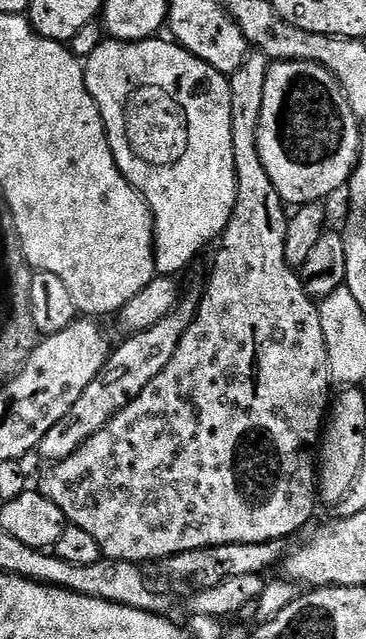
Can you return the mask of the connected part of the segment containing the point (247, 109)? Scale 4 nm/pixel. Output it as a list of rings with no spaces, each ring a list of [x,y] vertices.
[[[251,52],[246,55],[245,60],[236,67],[234,73],[229,75],[230,91],[232,92],[232,156],[236,164],[236,204],[232,216],[226,225],[226,231],[222,233],[218,250],[218,263],[214,266],[214,275],[210,278],[210,283],[206,286],[206,295],[201,295],[198,311],[192,320],[192,324],[188,328],[188,332],[184,332],[184,340],[180,340],[180,348],[176,348],[176,356],[172,356],[172,360],[168,360],[168,368],[164,368],[164,372],[160,372],[160,376],[156,376],[156,380],[152,380],[152,384],[148,384],[148,388],[144,388],[144,392],[140,392],[140,396],[136,396],[136,400],[132,400],[132,404],[128,404],[128,408],[124,408],[120,412],[116,412],[116,416],[112,416],[112,420],[108,420],[108,424],[104,424],[104,428],[100,428],[100,432],[96,432],[96,436],[92,436],[83,446],[76,448],[76,452],[72,452],[72,456],[68,456],[64,460],[47,465],[46,471],[42,474],[42,479],[36,483],[38,493],[43,494],[48,500],[52,500],[52,504],[56,504],[56,508],[60,508],[60,512],[64,512],[67,523],[76,528],[84,528],[84,532],[88,532],[88,536],[92,536],[92,540],[96,540],[96,544],[100,544],[103,555],[112,560],[124,560],[125,562],[137,562],[139,564],[157,564],[163,558],[171,558],[177,554],[184,552],[192,552],[200,548],[208,548],[209,546],[219,546],[220,544],[260,544],[261,542],[271,542],[272,540],[280,540],[281,538],[289,539],[290,534],[294,534],[297,530],[302,530],[310,522],[310,517],[314,514],[314,502],[318,498],[318,468],[316,465],[316,451],[320,446],[322,431],[326,425],[326,415],[330,409],[332,401],[332,383],[330,380],[330,369],[328,368],[328,344],[324,344],[324,328],[320,328],[320,312],[318,311],[318,302],[311,298],[306,286],[302,282],[299,271],[288,264],[288,256],[284,248],[284,236],[286,235],[286,223],[288,221],[288,206],[283,202],[280,192],[276,192],[276,184],[272,184],[272,180],[268,177],[268,171],[264,168],[264,160],[260,160],[260,148],[258,147],[258,133],[260,132],[260,111],[264,108],[264,84],[268,81],[268,72],[272,63],[268,56],[257,52]]]

